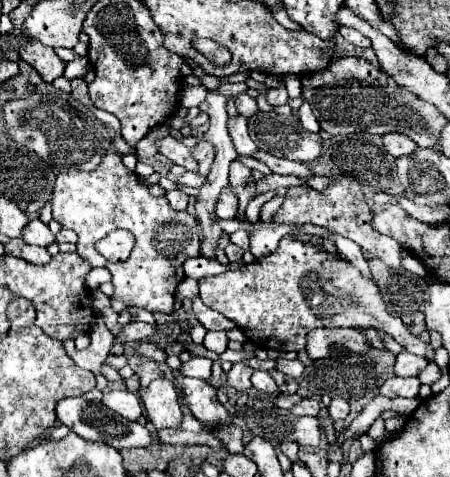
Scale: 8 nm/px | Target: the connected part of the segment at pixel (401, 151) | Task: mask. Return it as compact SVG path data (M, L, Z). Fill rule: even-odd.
M390 132L390 134L384 134L382 136L382 142L384 142L384 148L388 150L388 154L400 158L400 156L408 156L412 154L412 150L416 150L418 146L404 134L398 134L398 132Z

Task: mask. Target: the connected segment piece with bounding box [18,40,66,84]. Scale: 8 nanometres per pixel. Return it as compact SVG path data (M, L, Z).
M24 40L20 46L18 46L18 56L20 60L28 62L40 76L44 82L52 84L54 78L62 76L64 72L64 62L56 56L56 52L48 46L42 46L40 42L36 40Z

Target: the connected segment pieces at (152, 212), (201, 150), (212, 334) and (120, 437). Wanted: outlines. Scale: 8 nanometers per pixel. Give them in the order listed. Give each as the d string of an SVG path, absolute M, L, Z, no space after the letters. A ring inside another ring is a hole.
M108 152L94 172L60 174L54 186L52 214L64 228L70 228L80 236L76 246L84 260L92 266L110 270L114 300L132 302L148 312L172 312L176 286L184 280L182 264L186 258L200 256L198 222L188 212L170 208L164 196L152 196L150 186L142 184L140 178L122 164L118 152ZM118 228L126 228L136 236L136 246L124 264L108 262L94 248L96 240Z
M200 142L200 144L196 144L190 152L192 152L194 160L198 162L198 174L200 174L200 176L208 176L210 166L212 166L214 160L214 150L212 150L206 142Z
M209 331L207 332L203 345L210 351L217 354L223 353L228 348L229 339L227 337L227 331Z
M68 396L62 398L56 404L56 416L58 420L68 426L72 432L80 434L82 438L90 440L90 442L108 442L108 446L122 450L122 448L148 448L152 438L148 434L148 430L144 426L140 426L138 422L130 422L126 418L122 418L120 414L116 414L114 410L110 410L108 406L104 406L102 402L88 402L82 396Z

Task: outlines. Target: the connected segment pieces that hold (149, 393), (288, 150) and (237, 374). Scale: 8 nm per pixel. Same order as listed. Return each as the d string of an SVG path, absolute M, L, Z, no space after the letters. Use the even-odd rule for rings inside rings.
M156 378L148 388L140 388L138 394L148 412L148 420L156 426L156 430L180 426L182 412L172 380Z
M258 112L248 120L250 138L264 152L278 158L312 162L322 152L320 134L306 132L294 114L280 116L276 112Z
M236 362L232 366L232 370L226 374L226 384L238 392L244 392L248 388L252 388L252 382L250 382L250 376L252 376L252 368L248 368L246 364L242 362Z

